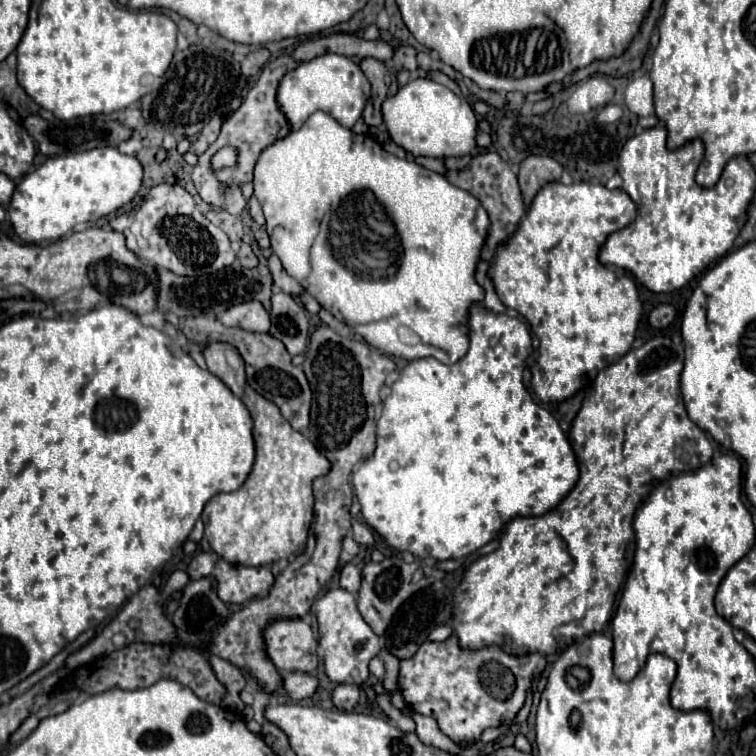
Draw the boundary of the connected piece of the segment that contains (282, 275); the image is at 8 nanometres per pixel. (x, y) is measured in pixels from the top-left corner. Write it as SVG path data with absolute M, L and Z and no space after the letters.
M271 255L271 257L267 259L267 263L269 263L269 271L271 271L271 277L273 277L273 283L275 283L281 291L285 291L285 293L289 293L289 295L293 295L293 297L297 297L297 295L303 291L303 287L301 287L293 277L287 275L287 271L283 269L281 261L279 261L275 255Z

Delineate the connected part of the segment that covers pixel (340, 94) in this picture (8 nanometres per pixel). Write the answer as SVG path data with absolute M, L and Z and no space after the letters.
M325 53L301 63L297 69L283 75L283 81L279 83L279 107L283 109L283 113L287 113L287 121L291 121L291 131L301 129L307 117L315 111L325 111L335 117L335 121L339 121L343 127L351 129L361 117L365 103L369 101L369 89L371 87L367 77L353 59L337 53Z

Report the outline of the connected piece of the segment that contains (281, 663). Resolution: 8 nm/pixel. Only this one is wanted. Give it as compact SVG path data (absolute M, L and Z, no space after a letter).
M275 619L263 637L265 653L279 673L311 673L317 667L317 639L305 619Z

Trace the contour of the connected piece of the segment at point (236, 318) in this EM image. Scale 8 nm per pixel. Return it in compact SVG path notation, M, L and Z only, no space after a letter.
M245 301L245 303L233 305L231 309L225 311L221 321L227 327L241 325L241 329L253 331L253 333L267 333L271 327L269 313L263 309L263 305L259 301Z

